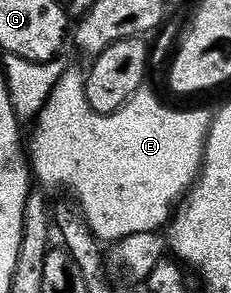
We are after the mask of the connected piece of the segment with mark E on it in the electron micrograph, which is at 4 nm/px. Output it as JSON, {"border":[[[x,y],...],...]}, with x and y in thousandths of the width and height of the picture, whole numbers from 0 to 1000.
{"border":[[[286,232],[273,235],[260,273],[242,273],[242,300],[225,300],[225,314],[208,314],[208,341],[190,341],[190,369],[173,369],[165,399],[143,406],[147,447],[134,451],[130,471],[121,457],[121,563],[143,604],[160,618],[169,608],[186,621],[177,631],[203,652],[234,648],[247,635],[268,648],[290,648],[307,662],[299,672],[329,693],[359,754],[377,765],[377,778],[446,829],[468,833],[476,826],[476,833],[494,833],[524,812],[571,805],[576,795],[641,792],[645,785],[680,788],[732,761],[762,706],[801,679],[823,638],[840,628],[840,611],[857,604],[874,577],[874,543],[892,519],[892,454],[909,447],[913,413],[913,379],[749,375],[745,365],[714,362],[645,300],[597,307],[502,382],[437,389],[381,355],[372,338],[372,270],[359,242]]]}

